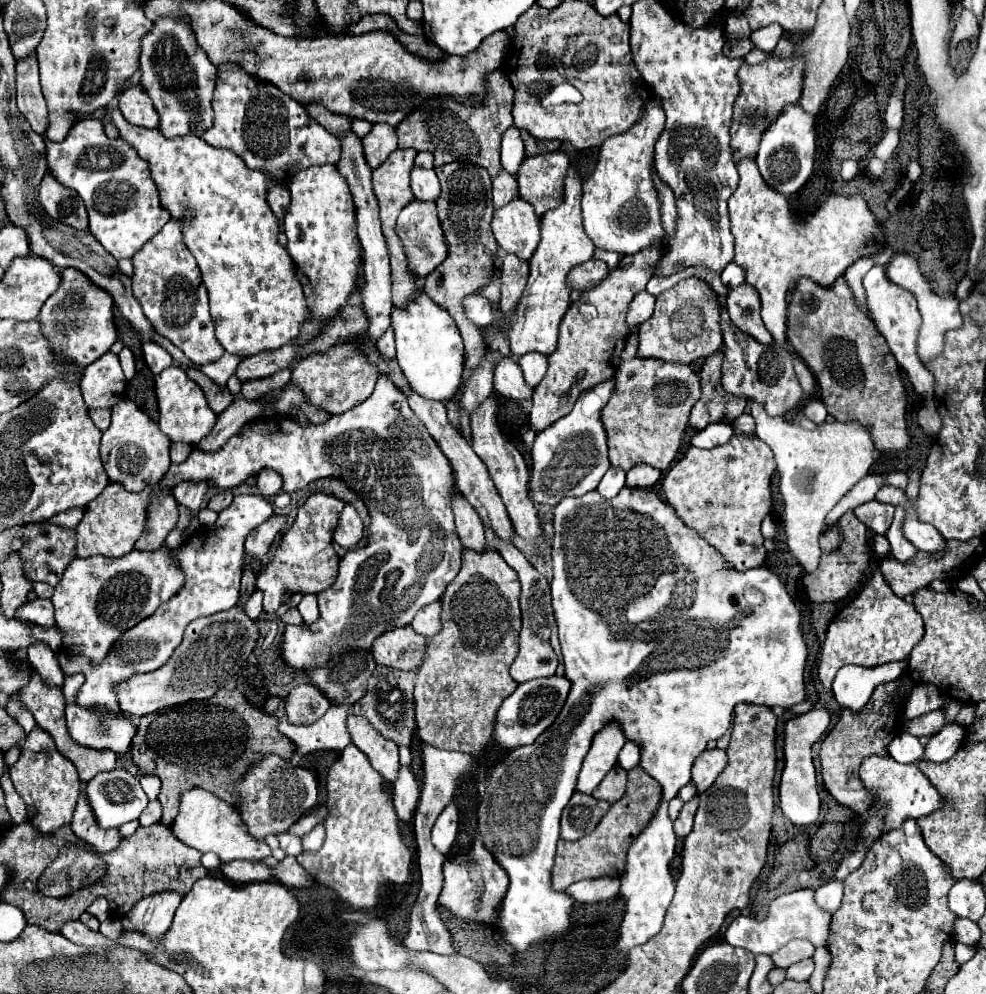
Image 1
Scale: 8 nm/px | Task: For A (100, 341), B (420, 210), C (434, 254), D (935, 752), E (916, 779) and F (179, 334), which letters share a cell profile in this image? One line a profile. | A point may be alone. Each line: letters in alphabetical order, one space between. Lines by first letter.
A
B C
D
E
F

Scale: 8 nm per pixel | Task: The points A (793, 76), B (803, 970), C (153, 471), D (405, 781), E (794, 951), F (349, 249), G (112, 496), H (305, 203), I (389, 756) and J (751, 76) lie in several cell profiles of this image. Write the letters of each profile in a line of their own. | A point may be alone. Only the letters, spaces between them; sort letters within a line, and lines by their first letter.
A J
B
C
D
E
F H
G
I

